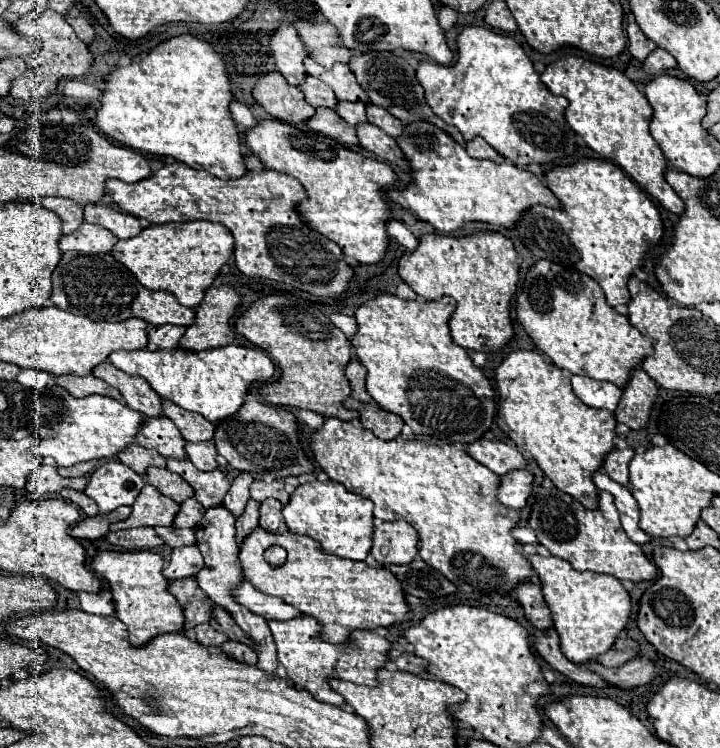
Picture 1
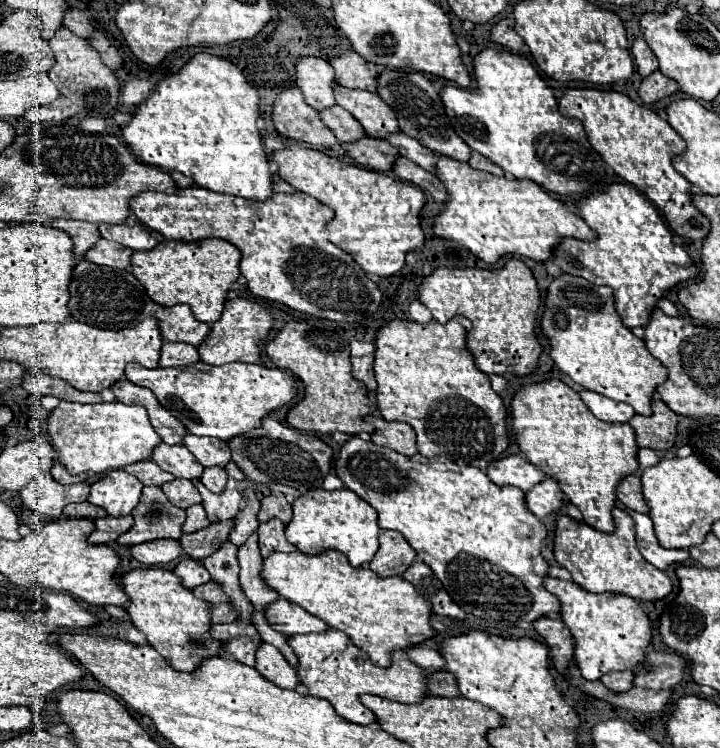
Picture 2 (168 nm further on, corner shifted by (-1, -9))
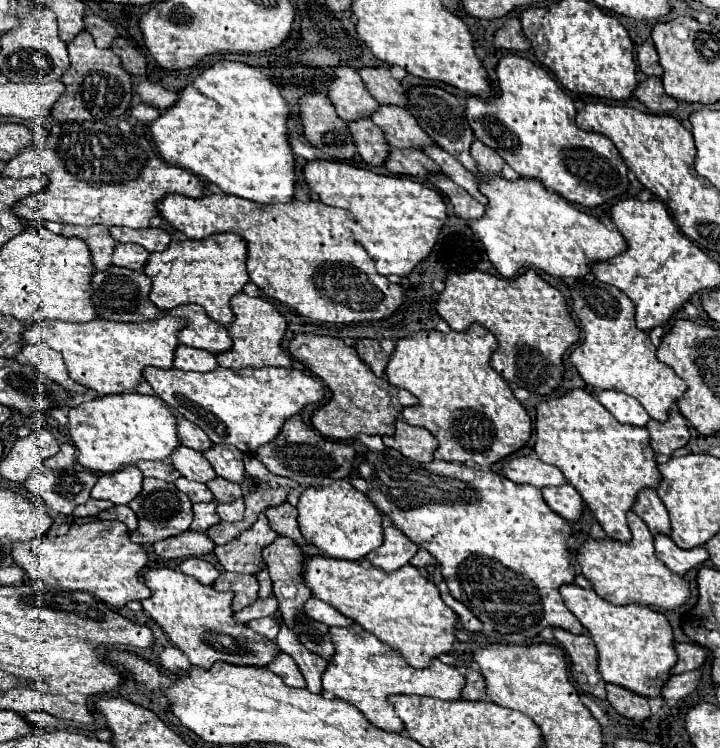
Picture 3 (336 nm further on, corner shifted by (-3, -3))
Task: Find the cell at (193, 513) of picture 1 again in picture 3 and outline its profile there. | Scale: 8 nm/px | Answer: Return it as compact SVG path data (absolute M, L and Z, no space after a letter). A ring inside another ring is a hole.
M208 502L208 504L194 504L194 522L192 522L192 530L196 532L206 532L208 528L220 524L220 516L216 514L216 502Z

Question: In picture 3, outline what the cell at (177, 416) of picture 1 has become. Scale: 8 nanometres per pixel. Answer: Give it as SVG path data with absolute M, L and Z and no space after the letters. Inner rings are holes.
M218 444L212 446L208 452L204 452L204 456L210 460L212 468L216 470L216 474L220 478L226 478L234 484L242 484L246 478L246 470L244 470L244 454L240 450L236 450L230 444Z

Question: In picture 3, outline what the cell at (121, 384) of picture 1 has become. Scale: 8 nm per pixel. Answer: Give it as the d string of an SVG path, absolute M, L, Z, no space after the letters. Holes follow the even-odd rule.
M178 418L178 436L184 446L188 446L196 452L206 452L208 448L214 446L202 428L198 428L196 424L192 424L184 418Z

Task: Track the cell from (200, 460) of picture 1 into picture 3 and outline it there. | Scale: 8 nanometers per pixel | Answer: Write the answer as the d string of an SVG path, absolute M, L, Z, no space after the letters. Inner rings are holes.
M214 478L208 482L208 488L212 490L218 504L230 504L232 500L238 500L242 496L242 490L238 484L232 484L224 478Z

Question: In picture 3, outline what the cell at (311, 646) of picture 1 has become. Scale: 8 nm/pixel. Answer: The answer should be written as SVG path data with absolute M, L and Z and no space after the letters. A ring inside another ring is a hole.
M352 624L348 628L330 628L330 634L336 646L336 654L322 676L324 690L356 706L364 716L368 716L368 720L372 720L372 724L382 730L404 732L404 722L396 716L392 704L388 702L390 694L418 694L438 700L458 700L462 694L466 678L456 666L442 664L436 658L430 668L416 670L400 656L400 652L396 652L396 648L380 644L372 632L360 628L358 624Z

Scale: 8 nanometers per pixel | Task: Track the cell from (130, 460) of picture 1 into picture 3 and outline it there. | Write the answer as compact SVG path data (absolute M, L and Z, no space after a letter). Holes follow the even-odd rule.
M140 460L136 466L142 470L144 476L162 478L166 482L174 482L174 480L180 478L180 472L168 462L144 462L144 460Z

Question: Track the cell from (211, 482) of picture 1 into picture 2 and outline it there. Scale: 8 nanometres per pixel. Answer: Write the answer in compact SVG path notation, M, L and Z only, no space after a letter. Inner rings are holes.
M192 480L192 484L202 494L202 506L204 506L210 522L230 520L238 514L240 502L242 502L242 494L238 490L226 488L226 490L222 490L222 494L214 494L214 492L206 490L206 486L202 486L200 480Z

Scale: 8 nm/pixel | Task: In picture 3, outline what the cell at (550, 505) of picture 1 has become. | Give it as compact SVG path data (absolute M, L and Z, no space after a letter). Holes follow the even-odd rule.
M628 512L628 526L632 530L632 542L620 544L618 540L598 542L594 538L586 538L584 546L578 552L578 564L582 566L582 574L592 582L594 590L608 602L616 606L624 604L642 604L656 606L662 610L676 610L690 600L688 582L674 574L664 566L662 560L656 558L654 536L648 530L646 522L640 520L634 512Z

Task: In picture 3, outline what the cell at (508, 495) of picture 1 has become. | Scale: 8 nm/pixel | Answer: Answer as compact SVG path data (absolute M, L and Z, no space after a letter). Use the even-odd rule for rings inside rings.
M564 484L558 488L542 488L544 500L548 502L548 506L558 512L562 518L570 520L570 522L578 522L584 510L584 500L582 496L576 492L574 486Z

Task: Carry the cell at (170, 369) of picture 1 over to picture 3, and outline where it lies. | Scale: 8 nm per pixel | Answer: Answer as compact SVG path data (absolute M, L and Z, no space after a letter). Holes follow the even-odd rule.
M146 368L144 380L176 414L200 426L214 444L232 444L244 454L256 454L260 446L276 440L288 418L324 398L324 384L296 368L216 368L208 374Z

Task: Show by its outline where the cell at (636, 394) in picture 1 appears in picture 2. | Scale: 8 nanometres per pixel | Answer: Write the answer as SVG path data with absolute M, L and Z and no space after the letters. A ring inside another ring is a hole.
M652 398L652 414L650 416L634 414L628 424L636 432L638 446L666 450L676 440L676 422L678 416L660 398Z

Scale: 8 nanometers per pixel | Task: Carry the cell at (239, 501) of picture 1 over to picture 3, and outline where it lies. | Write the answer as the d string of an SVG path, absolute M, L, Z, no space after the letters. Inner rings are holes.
M262 514L252 528L236 536L232 542L218 546L214 550L218 562L228 572L240 572L240 574L254 574L260 568L266 568L262 550L266 544L276 538L276 532L268 526L268 518Z

